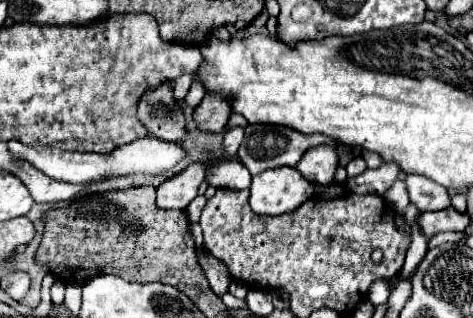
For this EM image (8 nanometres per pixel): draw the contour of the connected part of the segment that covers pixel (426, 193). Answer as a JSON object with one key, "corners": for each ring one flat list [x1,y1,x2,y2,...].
{"corners":[[408,174,406,176,406,190,410,196,410,202,416,204,420,212,426,210,440,210,450,206,450,194,444,186,418,176,418,174]]}

